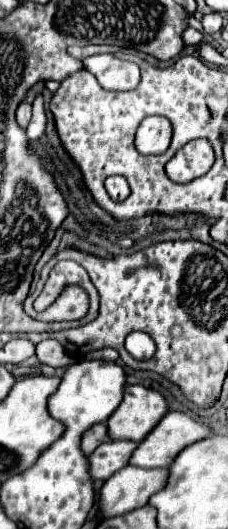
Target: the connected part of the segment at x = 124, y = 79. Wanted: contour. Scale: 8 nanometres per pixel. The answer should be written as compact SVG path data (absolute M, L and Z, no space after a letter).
M113 54L89 56L83 60L83 64L95 74L105 90L133 90L141 80L139 66L135 62L119 60Z

